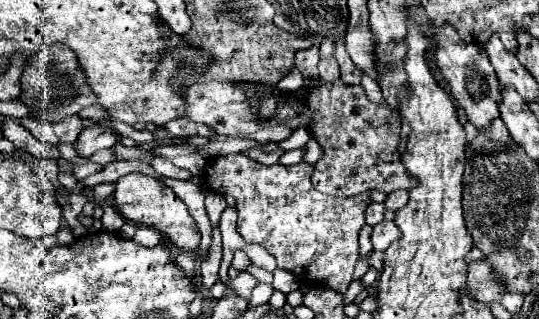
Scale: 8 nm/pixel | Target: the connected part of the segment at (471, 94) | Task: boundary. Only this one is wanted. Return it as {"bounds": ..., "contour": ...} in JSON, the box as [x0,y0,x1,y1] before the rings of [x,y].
{"bounds":[433,25,499,129],"contour":[[[451,25],[433,27],[433,43],[435,43],[435,63],[439,73],[449,85],[451,97],[465,109],[467,119],[477,127],[485,129],[491,125],[493,119],[499,117],[499,81],[495,75],[495,69],[491,67],[487,53],[481,47],[475,47],[473,43],[461,41],[457,31]]]}

